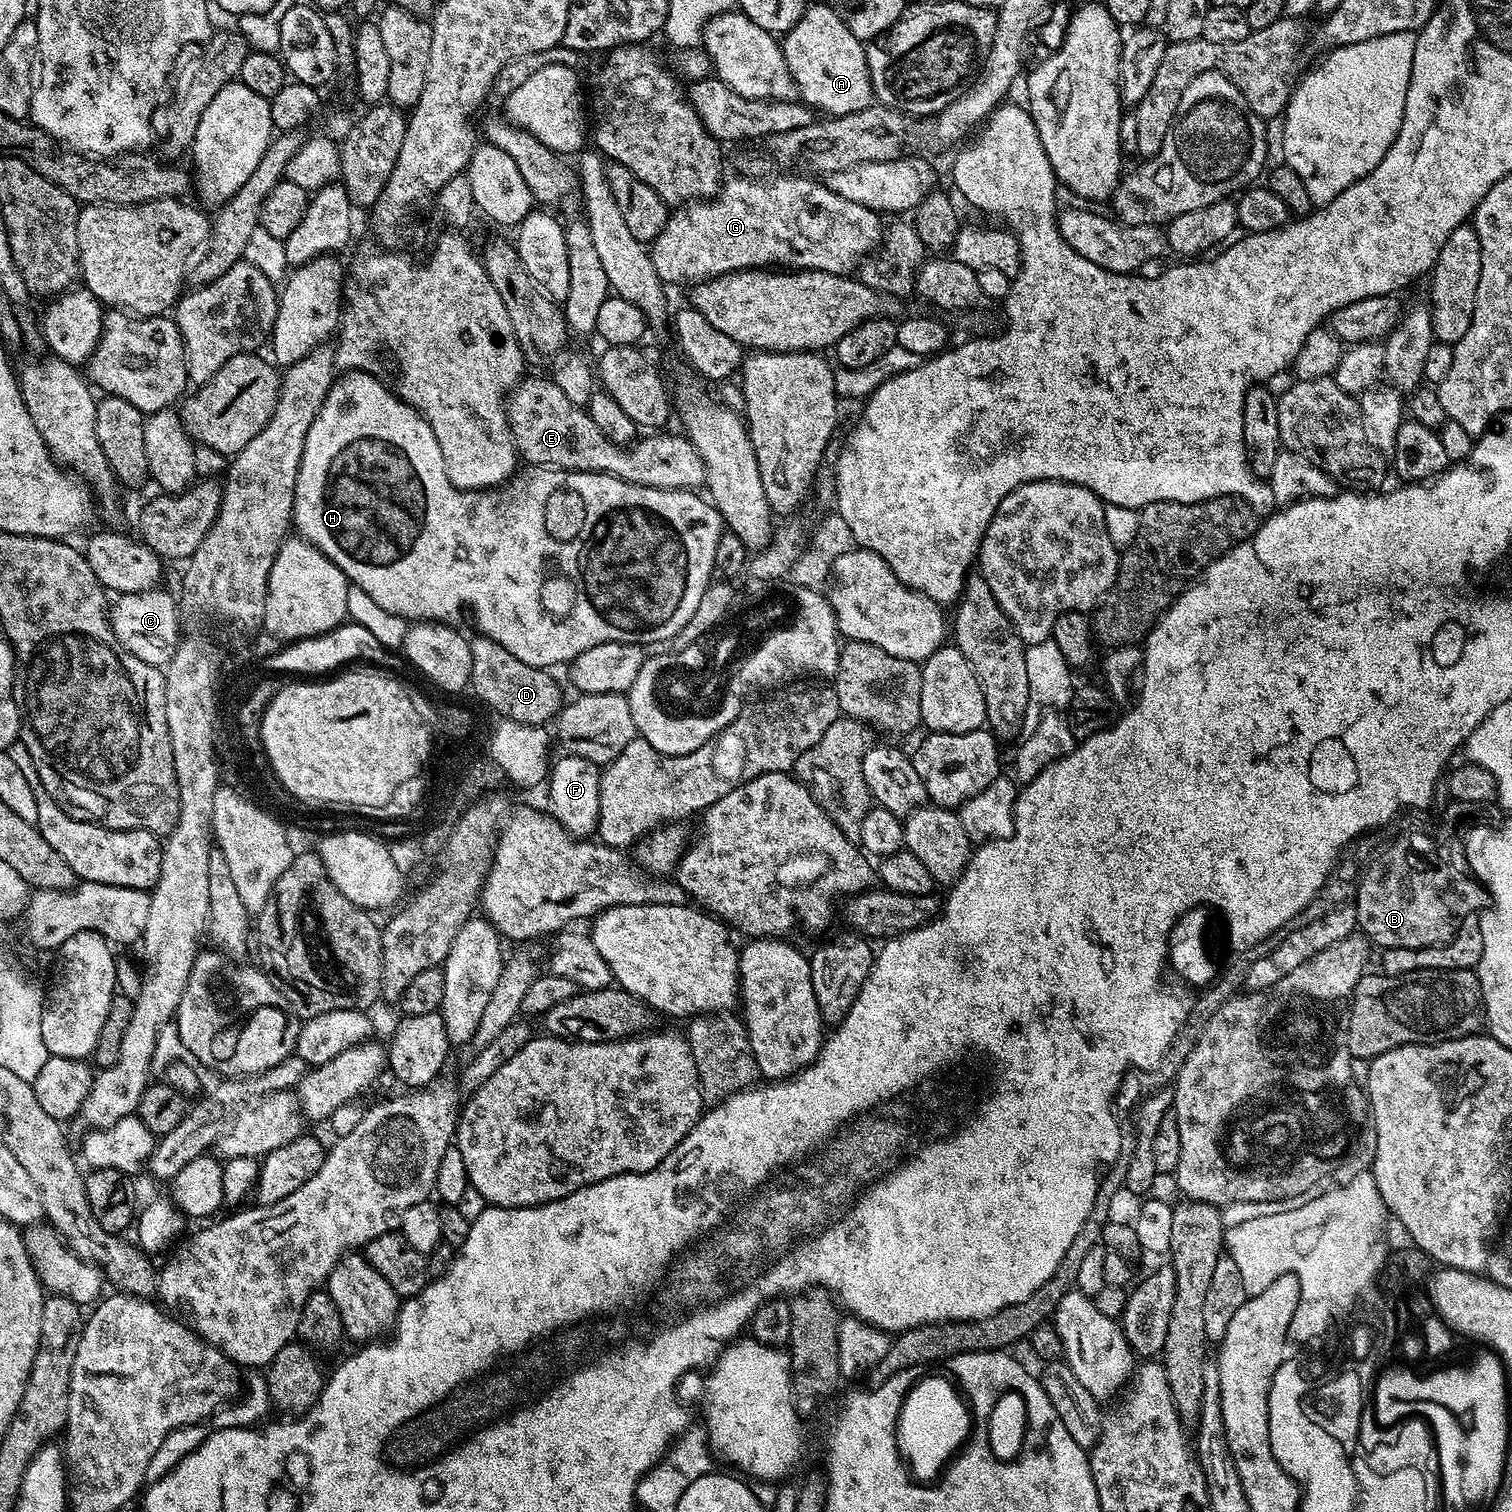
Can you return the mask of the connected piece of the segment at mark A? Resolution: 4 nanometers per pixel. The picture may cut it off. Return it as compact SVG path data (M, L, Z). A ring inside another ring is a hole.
M809 3L802 14L802 18L798 18L798 22L790 31L783 33L782 47L786 66L790 70L792 80L796 83L799 99L809 108L813 110L821 108L824 111L821 113L833 117L854 114L873 103L874 97L865 41L854 38L854 34L850 34L850 28L846 26L846 22L842 22L842 18L838 18L835 7L831 3Z

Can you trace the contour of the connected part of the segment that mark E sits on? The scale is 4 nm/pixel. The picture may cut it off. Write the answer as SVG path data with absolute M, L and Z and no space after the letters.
M530 376L521 379L520 383L506 397L508 425L521 461L532 466L551 466L571 472L605 472L631 484L650 486L651 488L700 490L705 487L704 463L698 450L694 450L694 446L687 436L683 434L671 436L668 430L664 430L659 434L641 435L627 446L615 444L606 438L601 430L598 430L598 426L594 424L585 409L579 408L570 402L565 394L562 394L562 390L555 385L551 378L543 380L540 376Z

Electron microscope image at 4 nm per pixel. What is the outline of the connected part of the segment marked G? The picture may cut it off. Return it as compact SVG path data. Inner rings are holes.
M743 174L723 181L722 187L711 200L693 200L690 204L681 204L669 215L664 228L656 236L655 240L650 244L650 255L654 264L654 270L658 272L658 278L663 280L665 285L672 284L688 284L687 286L695 286L701 282L707 281L714 276L721 276L727 272L739 272L746 268L760 268L768 266L773 260L773 265L787 266L792 270L807 270L809 272L829 272L835 276L847 276L857 271L858 265L869 253L875 252L880 247L882 237L882 224L880 226L881 217L872 209L862 206L858 202L850 202L846 198L842 198L842 194L834 194L834 190L828 188L827 183L816 180L807 180L804 176L776 176L773 180L769 178L749 178Z

